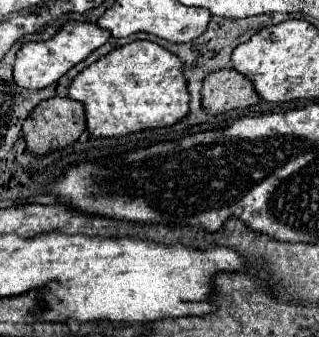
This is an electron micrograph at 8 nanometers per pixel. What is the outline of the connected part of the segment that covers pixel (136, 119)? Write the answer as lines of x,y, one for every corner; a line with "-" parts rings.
148,40
116,48
86,66
72,80
68,98
84,104
86,130
94,138
122,138
142,130
172,126
188,114
190,102
178,56

